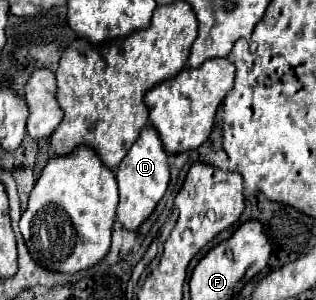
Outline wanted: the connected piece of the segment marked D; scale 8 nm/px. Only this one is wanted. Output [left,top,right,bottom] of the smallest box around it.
[116,124,170,230]

